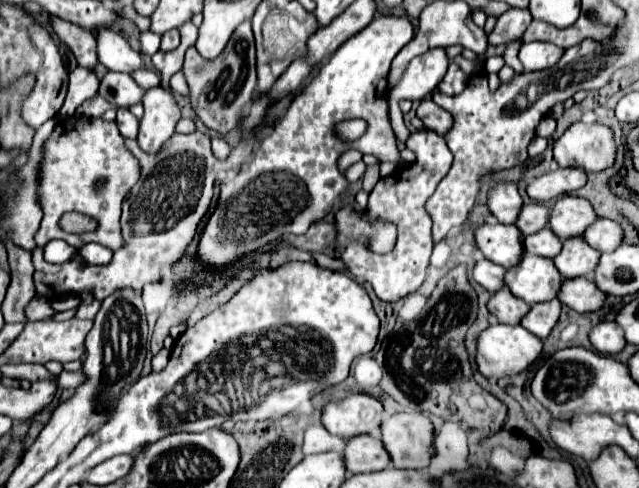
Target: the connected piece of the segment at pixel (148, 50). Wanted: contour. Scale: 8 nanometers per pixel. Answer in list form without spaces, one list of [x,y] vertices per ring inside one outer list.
[[[145,31],[139,35],[139,51],[145,55],[155,55],[159,51],[159,43],[161,43],[161,35]]]

